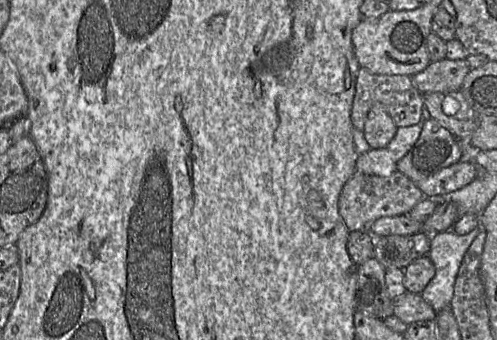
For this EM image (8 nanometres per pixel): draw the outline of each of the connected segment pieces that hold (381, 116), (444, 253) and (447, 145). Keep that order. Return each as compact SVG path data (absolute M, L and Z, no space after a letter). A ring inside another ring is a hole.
M374 105L366 118L363 134L371 149L386 148L394 138L397 127L387 111Z
M479 224L467 235L460 236L453 231L448 231L436 233L430 237L428 255L434 264L435 276L421 296L437 313L450 307L462 260L481 231Z
M436 120L422 121L418 140L397 162L397 170L417 184L463 159L460 141Z

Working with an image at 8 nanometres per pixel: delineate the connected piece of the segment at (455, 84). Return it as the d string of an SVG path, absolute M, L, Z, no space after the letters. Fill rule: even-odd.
M444 58L430 63L423 71L413 75L412 82L422 94L460 91L470 70L466 60Z

